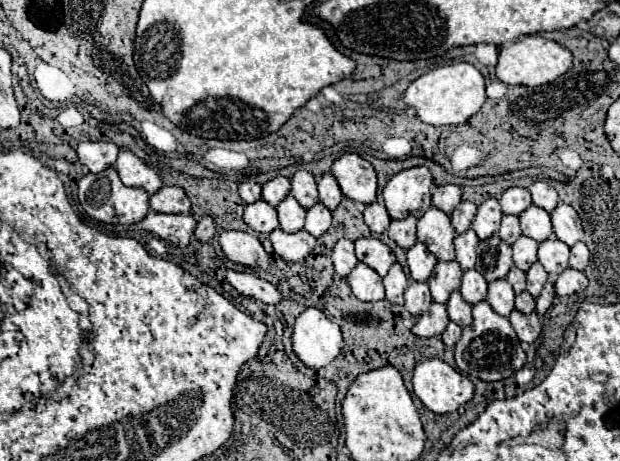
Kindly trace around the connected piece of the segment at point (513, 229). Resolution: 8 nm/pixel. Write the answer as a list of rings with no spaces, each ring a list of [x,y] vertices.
[[[503,216],[501,220],[501,230],[499,230],[499,238],[507,244],[513,244],[517,238],[521,236],[521,228],[519,228],[519,218],[517,216]]]

